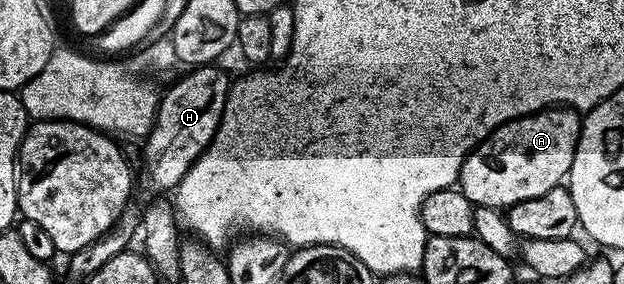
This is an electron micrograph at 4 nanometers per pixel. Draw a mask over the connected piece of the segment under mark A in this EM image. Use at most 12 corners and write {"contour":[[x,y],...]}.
{"contour":[[572,108],[504,122],[463,160],[459,189],[502,212],[569,177]]}

